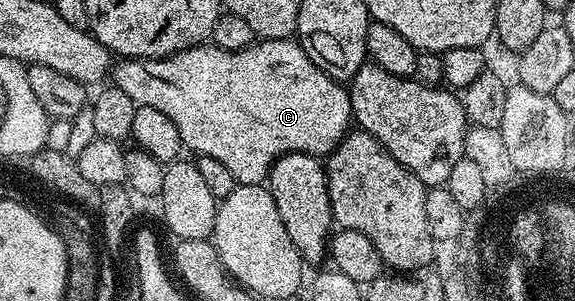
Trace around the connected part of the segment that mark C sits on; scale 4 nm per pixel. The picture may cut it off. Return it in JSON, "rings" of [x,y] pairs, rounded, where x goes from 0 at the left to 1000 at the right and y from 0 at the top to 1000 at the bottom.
{"rings":[[[464,126],[447,146],[426,153],[423,166],[391,166],[370,146],[353,146],[297,179],[294,193],[214,193],[197,223],[195,272],[209,292],[209,306],[230,319],[230,332],[242,355],[256,352],[271,359],[271,372],[285,372],[285,385],[292,385],[292,399],[306,412],[306,439],[313,439],[313,465],[325,502],[339,498],[339,515],[383,532],[383,545],[390,545],[390,558],[403,571],[409,608],[416,618],[447,618],[461,608],[470,588],[477,535],[496,512],[570,518],[595,475],[612,419],[607,296],[593,269],[570,256],[562,233],[550,226],[550,213],[536,199],[536,186],[517,136],[504,126]]]}

